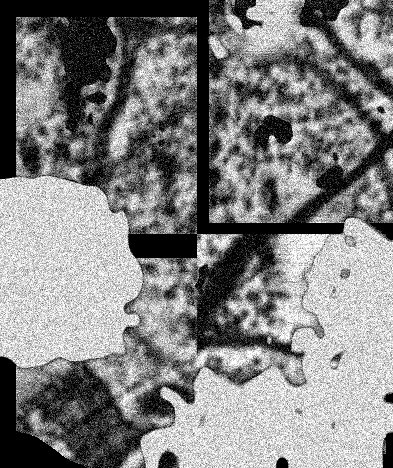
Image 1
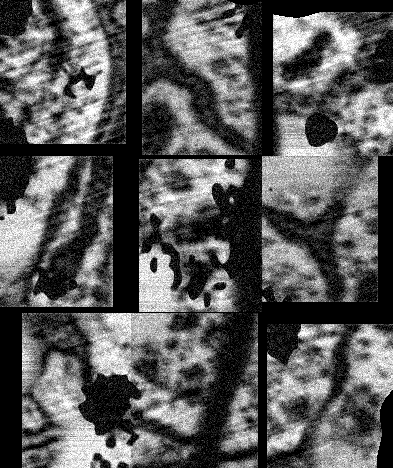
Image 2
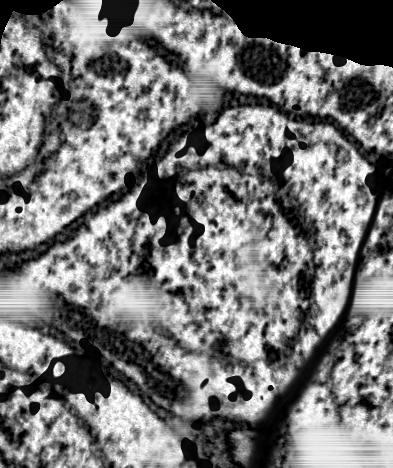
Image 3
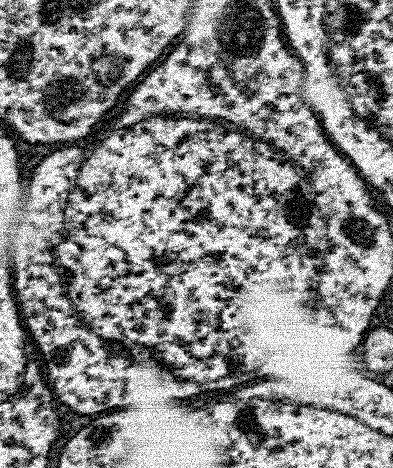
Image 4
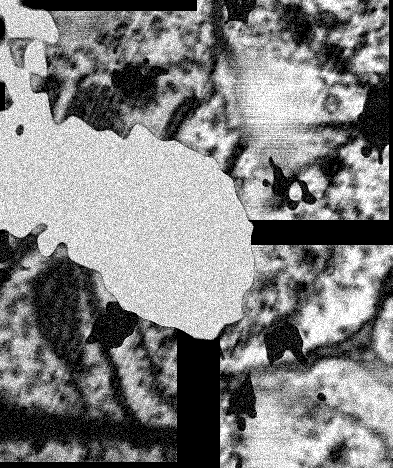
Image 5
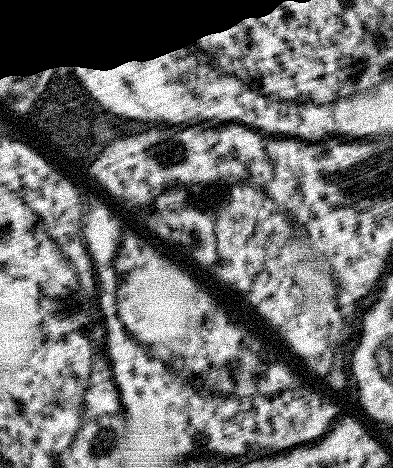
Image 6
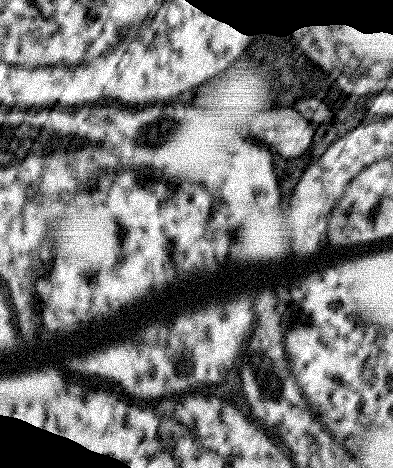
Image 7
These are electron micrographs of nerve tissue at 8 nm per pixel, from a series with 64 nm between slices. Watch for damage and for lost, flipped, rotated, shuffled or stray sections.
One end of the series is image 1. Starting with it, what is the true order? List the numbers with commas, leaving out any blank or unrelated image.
1, 4, 6, 5, 7, 2, 3

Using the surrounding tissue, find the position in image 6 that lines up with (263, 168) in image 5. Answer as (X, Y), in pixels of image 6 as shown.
(95, 459)

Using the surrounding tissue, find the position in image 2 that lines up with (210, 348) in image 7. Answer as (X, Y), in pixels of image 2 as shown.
(282, 436)

